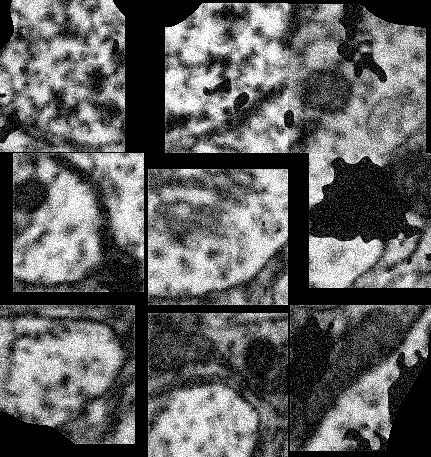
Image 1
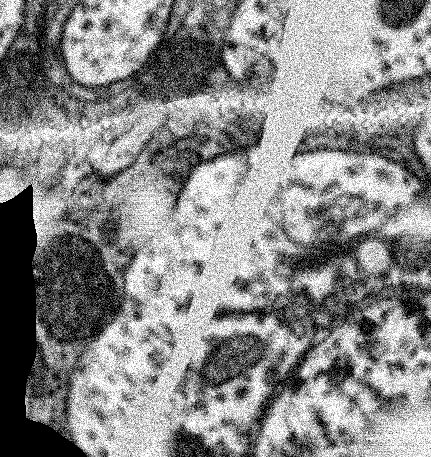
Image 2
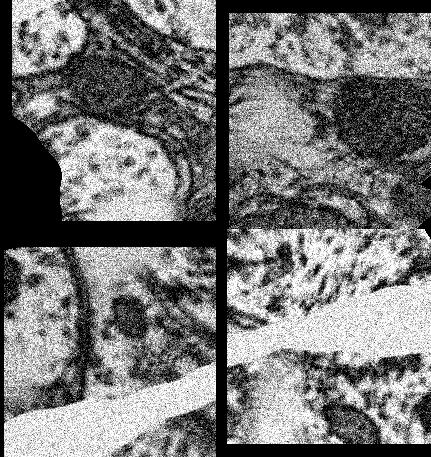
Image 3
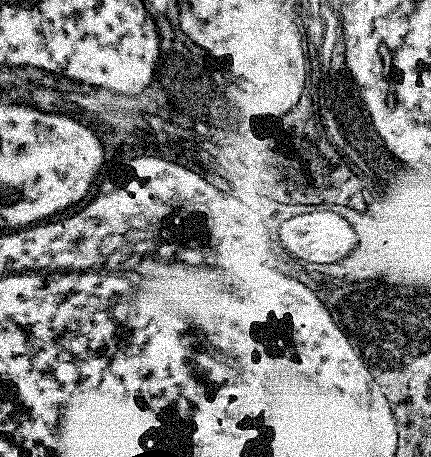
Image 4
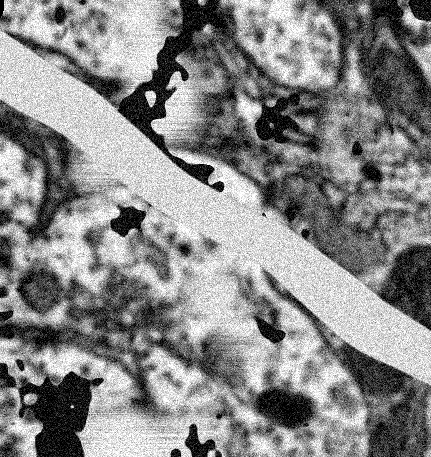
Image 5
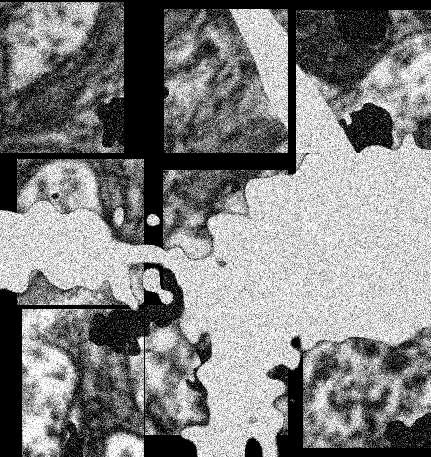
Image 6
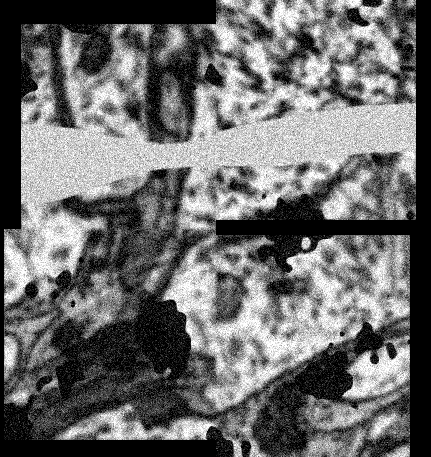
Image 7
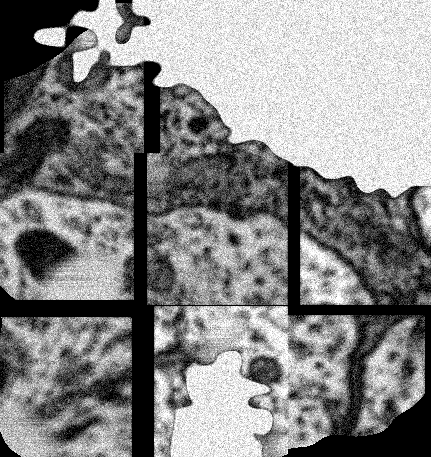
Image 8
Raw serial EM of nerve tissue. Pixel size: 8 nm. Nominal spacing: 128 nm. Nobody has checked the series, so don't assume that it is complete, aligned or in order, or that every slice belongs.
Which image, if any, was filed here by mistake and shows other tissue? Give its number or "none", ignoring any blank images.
none

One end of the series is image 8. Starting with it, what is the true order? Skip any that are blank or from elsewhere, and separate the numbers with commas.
8, 5, 6, 2, 3, 4, 1, 7

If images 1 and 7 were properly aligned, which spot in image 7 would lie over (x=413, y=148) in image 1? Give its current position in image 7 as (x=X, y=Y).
(x=251, y=407)

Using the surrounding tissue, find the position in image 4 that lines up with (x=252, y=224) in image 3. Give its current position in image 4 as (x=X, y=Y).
(x=363, y=141)

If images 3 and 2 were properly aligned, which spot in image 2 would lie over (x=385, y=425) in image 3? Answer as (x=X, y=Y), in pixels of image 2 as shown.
(x=196, y=406)

